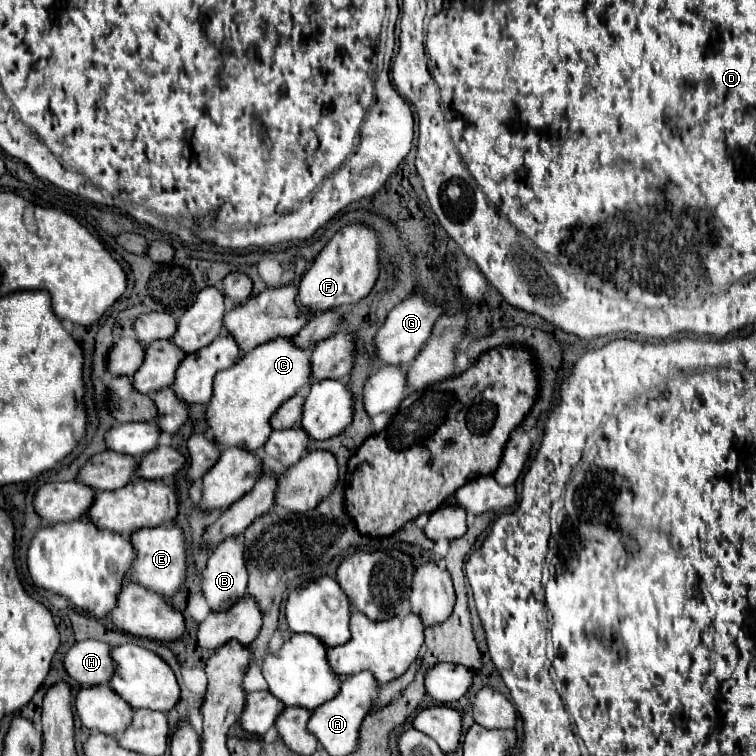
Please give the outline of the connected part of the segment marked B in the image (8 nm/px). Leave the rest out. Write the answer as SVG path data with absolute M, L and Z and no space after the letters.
M228 538L220 542L212 552L202 576L202 592L210 608L230 608L246 594L248 568L244 562L244 544L238 542L238 538Z

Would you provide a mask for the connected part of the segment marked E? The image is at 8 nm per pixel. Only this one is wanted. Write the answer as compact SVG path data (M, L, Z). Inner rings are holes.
M162 524L154 528L140 528L132 534L132 544L136 544L136 564L132 568L132 582L144 584L144 588L152 588L166 598L172 598L178 590L186 586L188 574L188 558L186 558L186 540L184 532L176 524Z

